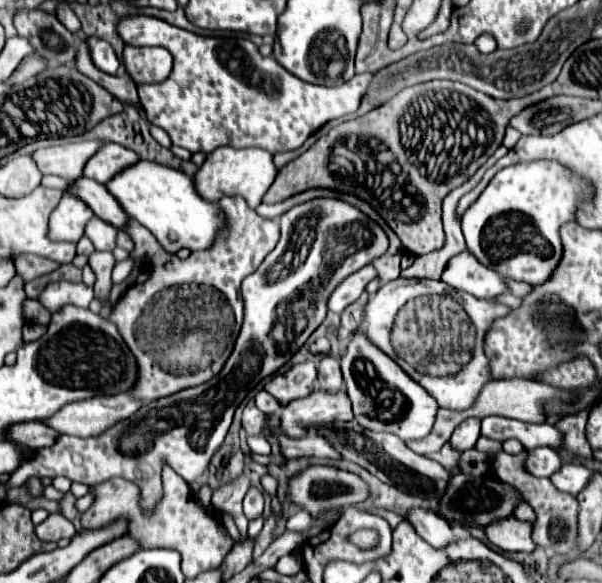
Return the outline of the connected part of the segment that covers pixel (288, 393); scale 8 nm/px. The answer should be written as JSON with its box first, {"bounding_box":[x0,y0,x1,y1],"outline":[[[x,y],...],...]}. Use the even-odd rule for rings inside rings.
{"bounding_box":[265,362,317,406],"outline":[[[303,362],[303,364],[295,364],[285,374],[273,376],[265,384],[265,390],[273,394],[281,406],[287,406],[291,400],[305,398],[307,394],[311,394],[315,390],[315,380],[317,380],[315,364]]]}

